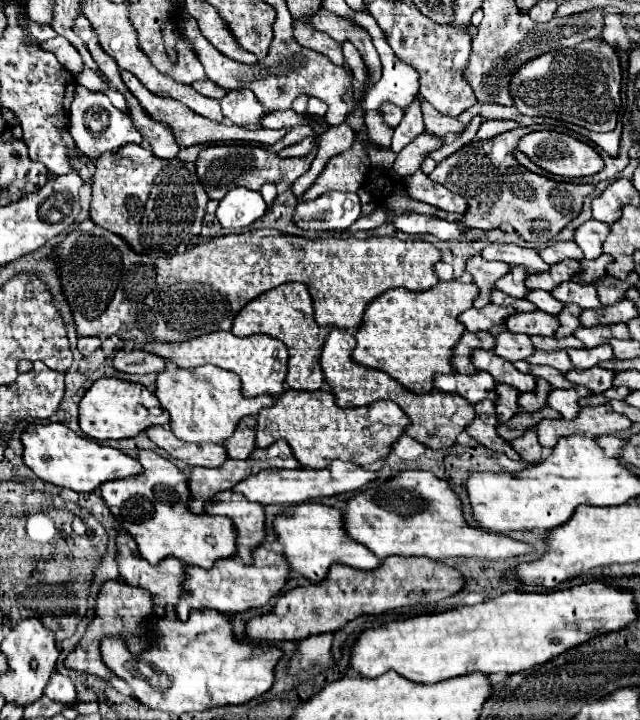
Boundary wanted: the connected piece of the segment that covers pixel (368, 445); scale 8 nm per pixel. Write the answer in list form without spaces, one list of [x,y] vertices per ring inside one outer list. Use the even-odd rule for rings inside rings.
[[[287,391],[275,397],[275,405],[257,415],[257,447],[269,447],[277,439],[285,439],[297,461],[307,469],[323,469],[329,461],[353,461],[369,465],[385,459],[393,443],[403,435],[409,417],[393,401],[375,401],[365,407],[345,409],[335,403],[331,391]]]

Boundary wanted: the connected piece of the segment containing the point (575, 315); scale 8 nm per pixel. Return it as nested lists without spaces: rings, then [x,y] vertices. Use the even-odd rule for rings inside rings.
[[[573,303],[565,305],[563,313],[557,315],[559,321],[561,321],[561,327],[559,327],[559,331],[555,333],[555,337],[561,339],[561,337],[569,337],[569,335],[573,335],[573,333],[581,327],[579,315],[581,315],[581,307],[577,307],[577,305],[573,305]]]

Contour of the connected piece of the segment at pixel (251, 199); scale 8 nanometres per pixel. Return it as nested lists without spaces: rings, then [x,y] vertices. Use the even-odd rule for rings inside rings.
[[[233,187],[221,201],[217,209],[217,219],[225,229],[245,229],[267,213],[267,203],[259,191],[249,191],[245,187]]]

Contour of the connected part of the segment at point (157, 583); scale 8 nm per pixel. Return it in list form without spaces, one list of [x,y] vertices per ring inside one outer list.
[[[125,533],[117,535],[117,547],[119,547],[119,571],[121,571],[121,577],[123,577],[123,581],[127,585],[143,587],[145,591],[149,591],[153,601],[155,601],[155,605],[159,605],[159,607],[177,605],[179,603],[181,583],[185,581],[185,563],[181,563],[177,557],[167,557],[159,565],[151,565],[137,551],[137,543],[129,535],[125,535]]]

